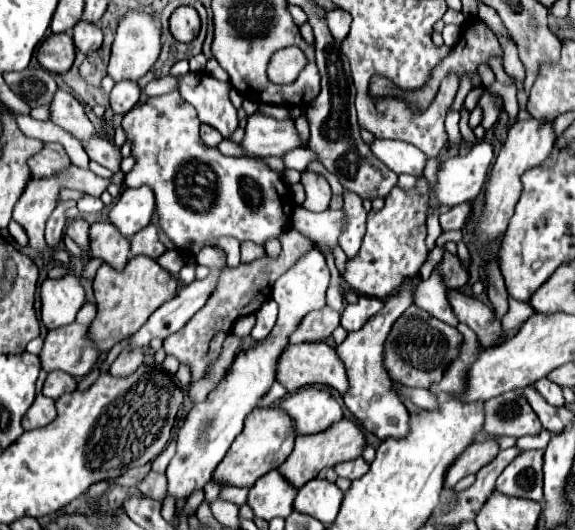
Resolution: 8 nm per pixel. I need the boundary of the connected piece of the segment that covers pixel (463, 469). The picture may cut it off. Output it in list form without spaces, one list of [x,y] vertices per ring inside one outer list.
[[[490,438],[484,442],[472,444],[446,472],[446,488],[454,488],[458,480],[462,480],[468,474],[476,474],[482,466],[486,466],[490,460],[496,458],[500,452],[498,440]]]

